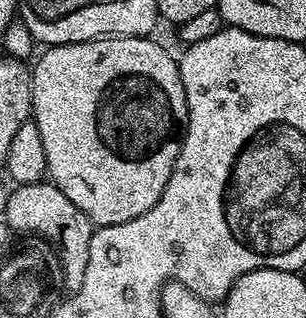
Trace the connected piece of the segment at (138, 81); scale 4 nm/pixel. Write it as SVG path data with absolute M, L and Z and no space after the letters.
M151 37L142 38L96 38L92 42L75 42L65 46L49 46L35 59L32 66L32 118L38 132L42 136L42 148L46 148L48 161L47 177L59 188L97 227L122 224L126 220L134 220L142 216L142 212L150 212L154 204L162 196L166 184L172 175L174 164L178 160L180 143L184 141L184 128L188 124L188 109L186 108L186 92L182 88L180 68L175 57L171 58Z

